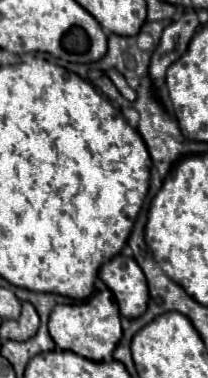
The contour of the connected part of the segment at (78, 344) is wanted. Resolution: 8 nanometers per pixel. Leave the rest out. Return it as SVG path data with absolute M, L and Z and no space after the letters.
M101 290L79 304L57 304L49 318L49 334L63 350L71 350L93 362L111 360L111 354L121 340L121 314L113 302L113 294Z

